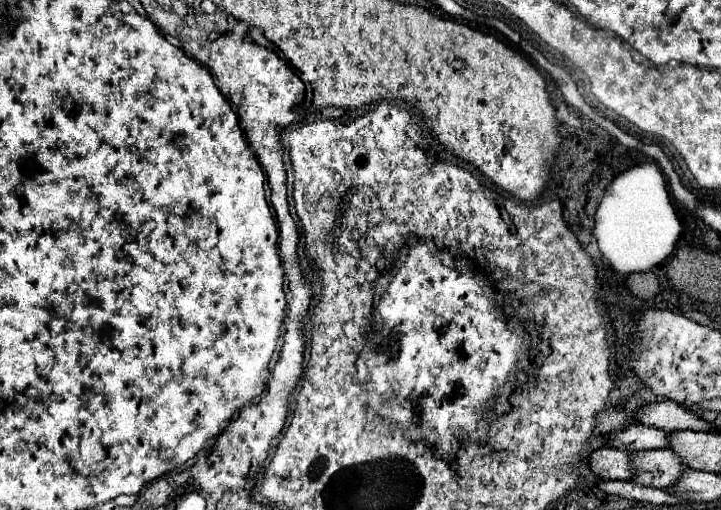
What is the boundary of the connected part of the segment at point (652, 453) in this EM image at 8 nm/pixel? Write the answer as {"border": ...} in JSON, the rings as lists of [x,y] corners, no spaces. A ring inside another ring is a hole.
{"border":[[[648,450],[640,452],[640,474],[636,474],[636,478],[632,480],[644,486],[670,488],[680,480],[686,470],[688,466],[674,450]]]}

